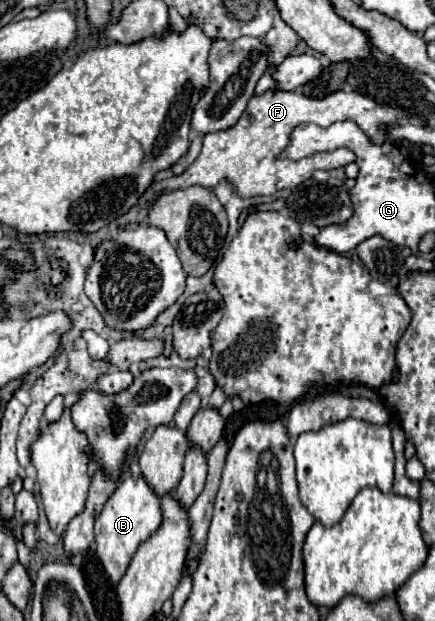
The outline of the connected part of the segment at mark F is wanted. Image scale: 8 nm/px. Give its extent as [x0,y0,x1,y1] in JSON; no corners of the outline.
[120,90,408,224]

